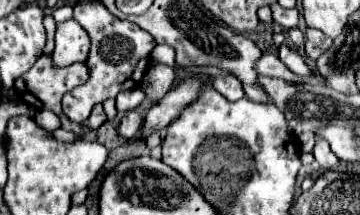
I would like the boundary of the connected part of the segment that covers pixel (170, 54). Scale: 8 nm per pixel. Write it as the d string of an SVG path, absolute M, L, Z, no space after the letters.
M168 45L156 46L150 55L150 64L175 66L175 50Z

